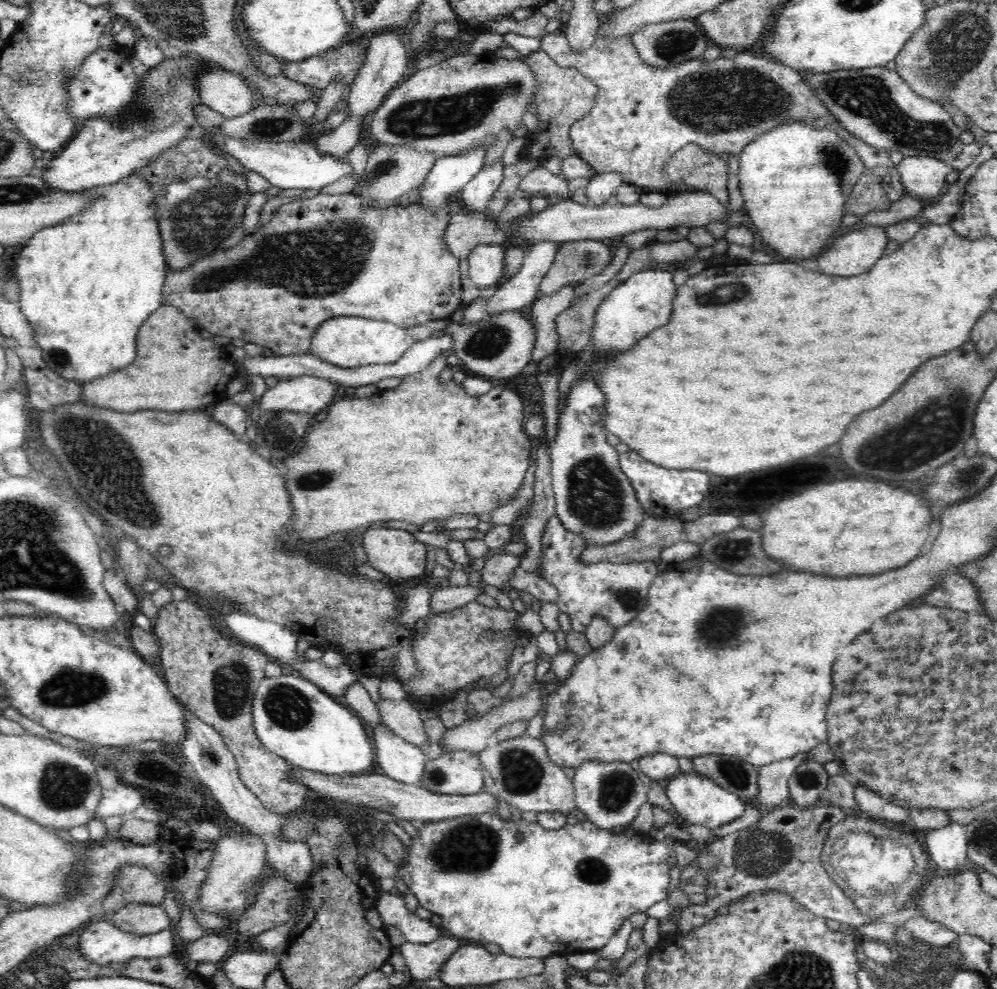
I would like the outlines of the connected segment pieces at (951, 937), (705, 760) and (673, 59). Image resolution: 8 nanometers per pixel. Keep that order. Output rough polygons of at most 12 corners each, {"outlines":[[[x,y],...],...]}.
{"outlines":[[[926,917],[906,920],[912,937],[935,947],[954,947],[958,934]],[[738,756],[691,758],[692,771],[754,804],[759,769]],[[697,20],[655,23],[631,36],[640,59],[670,68],[710,42]]]}

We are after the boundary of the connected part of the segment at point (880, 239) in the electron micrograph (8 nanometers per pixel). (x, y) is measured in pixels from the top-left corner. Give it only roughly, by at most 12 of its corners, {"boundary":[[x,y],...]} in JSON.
{"boundary":[[881,226],[836,236],[815,259],[818,272],[869,271],[884,254]]}

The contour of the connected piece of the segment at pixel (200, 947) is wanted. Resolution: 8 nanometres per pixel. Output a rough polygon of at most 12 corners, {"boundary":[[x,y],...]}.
{"boundary":[[212,932],[192,941],[191,960],[216,966],[227,956],[230,942]]}

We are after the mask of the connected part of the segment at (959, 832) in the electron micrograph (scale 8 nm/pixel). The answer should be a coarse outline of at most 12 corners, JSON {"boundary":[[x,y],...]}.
{"boundary":[[950,822],[917,832],[936,868],[967,865],[967,829]]}

